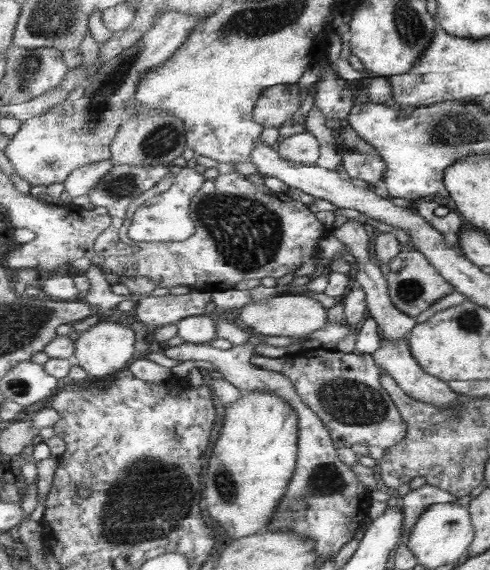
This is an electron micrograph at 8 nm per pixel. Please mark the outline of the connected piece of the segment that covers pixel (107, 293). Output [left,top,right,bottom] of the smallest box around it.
[83,264,168,317]

